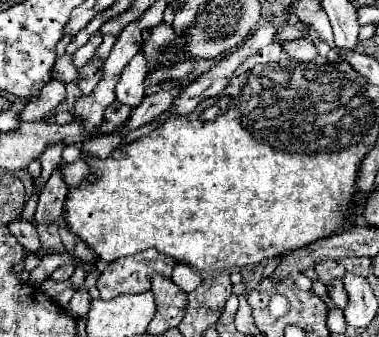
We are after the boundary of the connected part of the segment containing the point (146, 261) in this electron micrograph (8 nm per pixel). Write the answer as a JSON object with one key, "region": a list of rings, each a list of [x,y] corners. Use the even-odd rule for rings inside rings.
{"region":[[[146,249],[132,257],[120,257],[110,263],[98,277],[96,287],[102,299],[114,299],[116,295],[142,293],[151,288],[151,275],[172,277],[174,259],[160,255],[156,249]]]}

